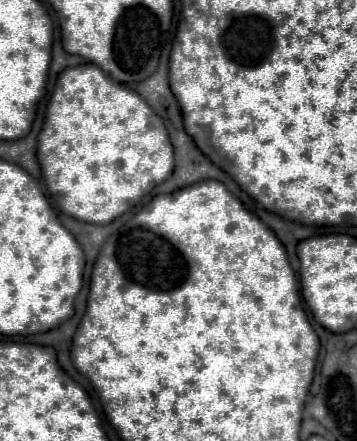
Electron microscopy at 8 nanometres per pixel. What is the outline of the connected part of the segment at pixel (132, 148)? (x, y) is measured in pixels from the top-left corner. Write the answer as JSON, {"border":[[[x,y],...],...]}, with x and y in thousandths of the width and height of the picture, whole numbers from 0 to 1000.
{"border":[[[269,147],[190,152],[168,166],[134,229],[129,270],[106,302],[106,370],[134,433],[168,478],[241,506],[308,506],[375,469],[487,383],[487,342],[454,270],[364,197],[314,184]]]}

